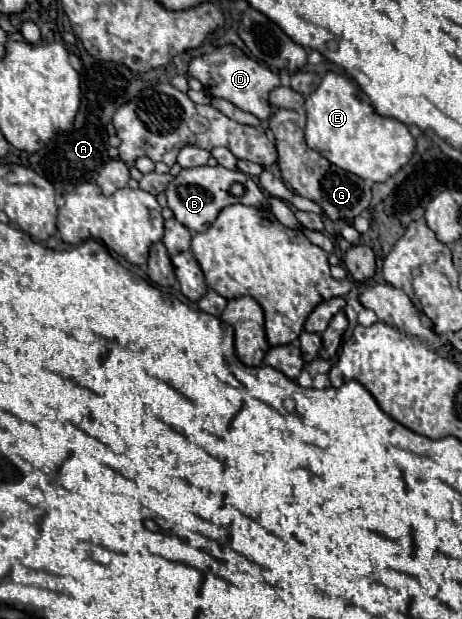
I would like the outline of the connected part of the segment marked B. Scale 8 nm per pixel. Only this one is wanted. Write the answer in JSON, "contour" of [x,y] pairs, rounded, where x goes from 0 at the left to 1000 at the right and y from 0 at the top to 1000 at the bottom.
{"contour":[[[433,268],[394,275],[359,304],[364,336],[377,342],[377,352],[411,368],[411,375],[442,375],[472,349],[472,342],[498,330],[528,330],[567,336],[576,320],[563,300],[519,275],[494,275],[485,268]]]}

